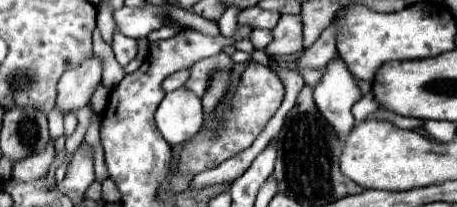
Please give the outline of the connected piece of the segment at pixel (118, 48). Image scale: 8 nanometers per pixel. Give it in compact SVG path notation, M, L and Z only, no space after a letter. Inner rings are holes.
M120 32L114 34L114 44L112 44L112 50L116 54L116 60L120 62L120 66L126 66L138 52L138 42L134 38L128 38Z

